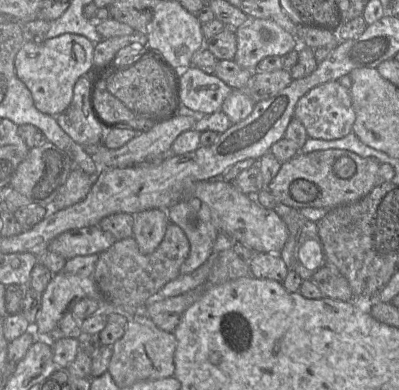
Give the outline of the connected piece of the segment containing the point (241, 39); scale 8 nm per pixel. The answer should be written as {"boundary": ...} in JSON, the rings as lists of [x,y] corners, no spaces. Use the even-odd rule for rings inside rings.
{"boundary":[[[252,18],[235,29],[235,34],[237,50],[233,60],[251,72],[256,72],[257,64],[265,57],[282,57],[300,46],[295,35],[270,19]]]}

